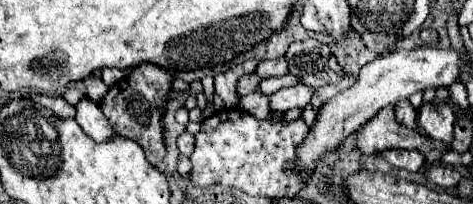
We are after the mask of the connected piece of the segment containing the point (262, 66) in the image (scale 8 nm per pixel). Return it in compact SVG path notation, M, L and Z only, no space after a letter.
M285 57L263 61L263 63L259 63L259 67L257 67L257 75L261 75L263 79L265 79L265 77L285 75L285 73L287 73L287 59L285 59Z

